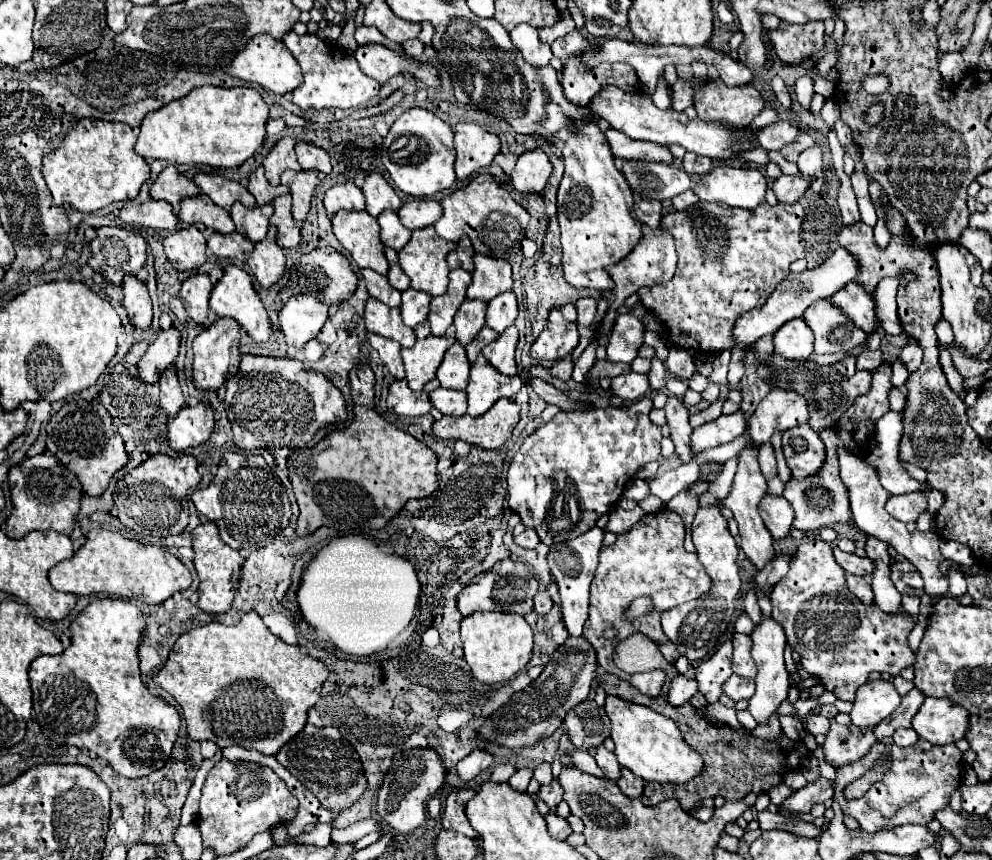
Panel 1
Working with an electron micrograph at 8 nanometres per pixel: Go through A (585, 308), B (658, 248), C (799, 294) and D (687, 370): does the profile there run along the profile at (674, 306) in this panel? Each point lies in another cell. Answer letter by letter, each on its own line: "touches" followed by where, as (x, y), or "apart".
A: apart
B: touches (676, 257)
C: touches (754, 308)
D: touches (685, 348)

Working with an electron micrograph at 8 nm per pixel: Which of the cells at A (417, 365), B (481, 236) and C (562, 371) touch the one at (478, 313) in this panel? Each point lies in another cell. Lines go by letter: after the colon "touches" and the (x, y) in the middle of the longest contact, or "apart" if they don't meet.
A: touches (454, 332)
B: apart
C: apart

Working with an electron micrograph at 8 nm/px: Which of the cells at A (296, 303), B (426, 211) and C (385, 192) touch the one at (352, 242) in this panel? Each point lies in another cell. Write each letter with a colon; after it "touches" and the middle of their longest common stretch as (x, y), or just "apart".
A: apart
B: apart
C: touches (370, 214)

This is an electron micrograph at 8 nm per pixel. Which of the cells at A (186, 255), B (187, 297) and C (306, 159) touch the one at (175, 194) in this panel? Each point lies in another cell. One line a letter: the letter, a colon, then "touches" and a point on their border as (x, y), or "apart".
A: apart
B: apart
C: apart

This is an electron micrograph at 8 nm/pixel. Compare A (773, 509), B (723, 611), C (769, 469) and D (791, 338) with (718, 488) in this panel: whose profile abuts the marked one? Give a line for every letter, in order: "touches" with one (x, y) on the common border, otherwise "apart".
A: apart
B: touches (709, 505)
C: apart
D: apart

